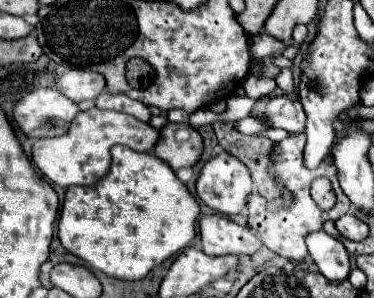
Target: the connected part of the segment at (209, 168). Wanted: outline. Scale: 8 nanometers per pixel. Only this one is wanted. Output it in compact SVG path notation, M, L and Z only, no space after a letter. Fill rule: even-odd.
M221 151L219 155L211 157L201 167L201 173L199 173L199 179L197 179L197 185L195 187L197 187L199 199L207 207L211 207L213 211L223 213L223 215L239 215L239 213L243 213L245 207L247 207L247 197L253 191L249 169L243 163L239 163L239 159L233 157L227 151Z

